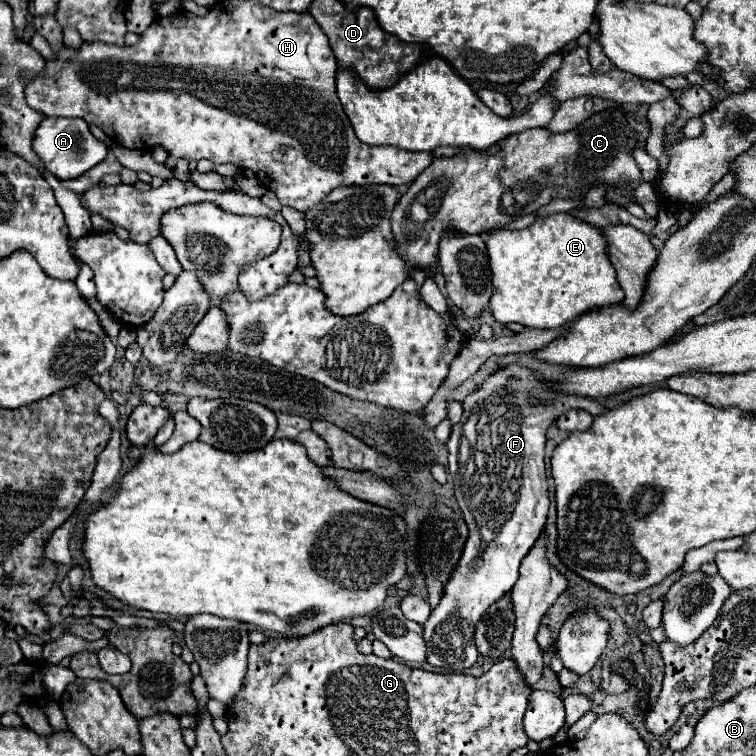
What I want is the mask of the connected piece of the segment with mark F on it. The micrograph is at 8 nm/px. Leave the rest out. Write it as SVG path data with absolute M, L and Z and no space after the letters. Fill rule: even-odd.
M512 364L486 378L486 382L472 394L468 394L462 402L462 420L452 428L450 440L446 444L448 474L454 482L454 496L464 514L470 536L462 552L458 572L454 572L454 580L450 580L440 604L432 610L430 618L424 624L424 642L428 648L426 662L438 668L438 672L464 672L476 662L478 650L474 644L474 624L492 602L502 598L514 586L514 582L518 580L518 568L522 558L534 546L544 528L550 506L548 478L544 468L544 444L548 426L556 420L556 416L570 408L587 409L593 417L603 413L601 404L567 394L554 394L554 401L546 404L546 408L530 408L526 406L526 388L530 388L530 384L544 384L544 380L538 378L536 372L518 364Z

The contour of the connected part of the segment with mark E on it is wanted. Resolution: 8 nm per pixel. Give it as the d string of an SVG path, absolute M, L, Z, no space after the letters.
M564 212L538 218L526 230L490 232L486 240L486 250L490 258L490 268L492 268L494 294L490 298L490 308L494 318L500 324L516 322L526 328L558 328L558 326L570 324L572 320L576 320L578 316L582 316L592 308L622 302L624 292L616 280L614 266L606 256L604 242L606 240L600 228L580 222L574 216Z

